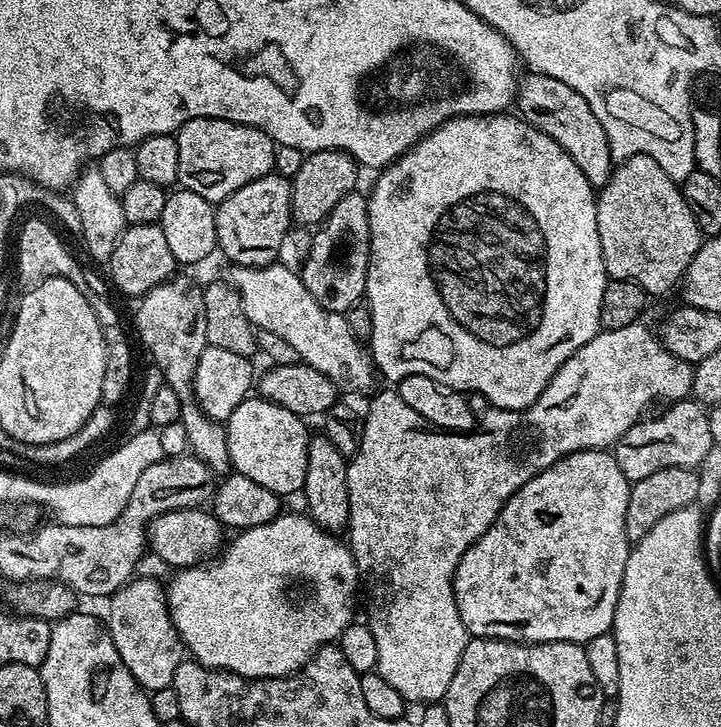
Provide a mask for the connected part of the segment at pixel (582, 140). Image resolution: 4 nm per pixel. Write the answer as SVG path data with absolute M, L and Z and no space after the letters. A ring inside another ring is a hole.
M535 73L533 78L534 88L527 88L524 82L517 85L517 97L514 101L517 113L528 124L558 142L578 164L593 187L603 187L612 176L614 161L610 154L609 139L606 138L606 132L590 104L573 87L547 73Z

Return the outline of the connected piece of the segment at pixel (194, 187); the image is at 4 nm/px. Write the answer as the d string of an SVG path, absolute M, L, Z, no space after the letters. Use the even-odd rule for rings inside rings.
M194 118L188 120L181 131L175 133L176 141L178 142L178 184L179 187L190 190L194 194L202 194L202 198L219 202L225 200L230 194L234 194L234 190L242 190L242 186L246 186L250 182L254 182L258 178L269 175L273 171L272 168L276 164L276 152L278 153L278 145L276 141L270 139L262 130L258 130L249 124L235 124L234 122L226 122L218 118Z

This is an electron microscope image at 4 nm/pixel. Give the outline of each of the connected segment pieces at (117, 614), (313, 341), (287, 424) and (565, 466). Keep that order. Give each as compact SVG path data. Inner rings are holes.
M134 578L108 600L105 627L122 662L141 688L153 692L171 687L174 671L184 659L184 647L168 610L165 589L152 578Z
M283 262L267 264L261 268L229 267L227 283L239 292L246 318L252 327L261 332L278 334L298 350L301 361L314 370L322 370L326 378L336 383L337 389L349 388L360 392L372 384L374 365L367 347L360 345L358 337L348 325L348 316L342 312L331 312L314 300L301 280L301 273L291 272Z
M259 394L244 400L226 421L231 471L236 471L237 477L251 478L252 481L266 486L266 490L274 490L274 494L278 494L281 498L288 498L291 492L299 493L303 489L306 478L309 476L308 442L310 431L308 432L308 428L304 424L307 423L301 417L274 402L264 399Z
M582 450L554 462L542 474L530 478L522 490L511 493L505 504L499 505L498 518L464 553L456 567L452 579L454 598L458 602L458 614L466 626L469 637L487 638L490 640L514 640L522 644L545 644L546 642L570 642L571 644L587 644L590 638L598 638L598 634L609 631L612 627L614 610L618 606L618 594L622 590L622 574L626 574L626 558L630 551L630 541L626 534L626 502L630 502L632 484L618 470L615 455L608 450Z

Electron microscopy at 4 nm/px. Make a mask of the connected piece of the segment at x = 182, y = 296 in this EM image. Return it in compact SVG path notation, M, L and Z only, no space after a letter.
M173 276L148 291L137 304L136 330L162 372L163 383L174 390L181 403L181 410L193 408L196 404L193 378L202 350L208 346L203 289L188 278Z

